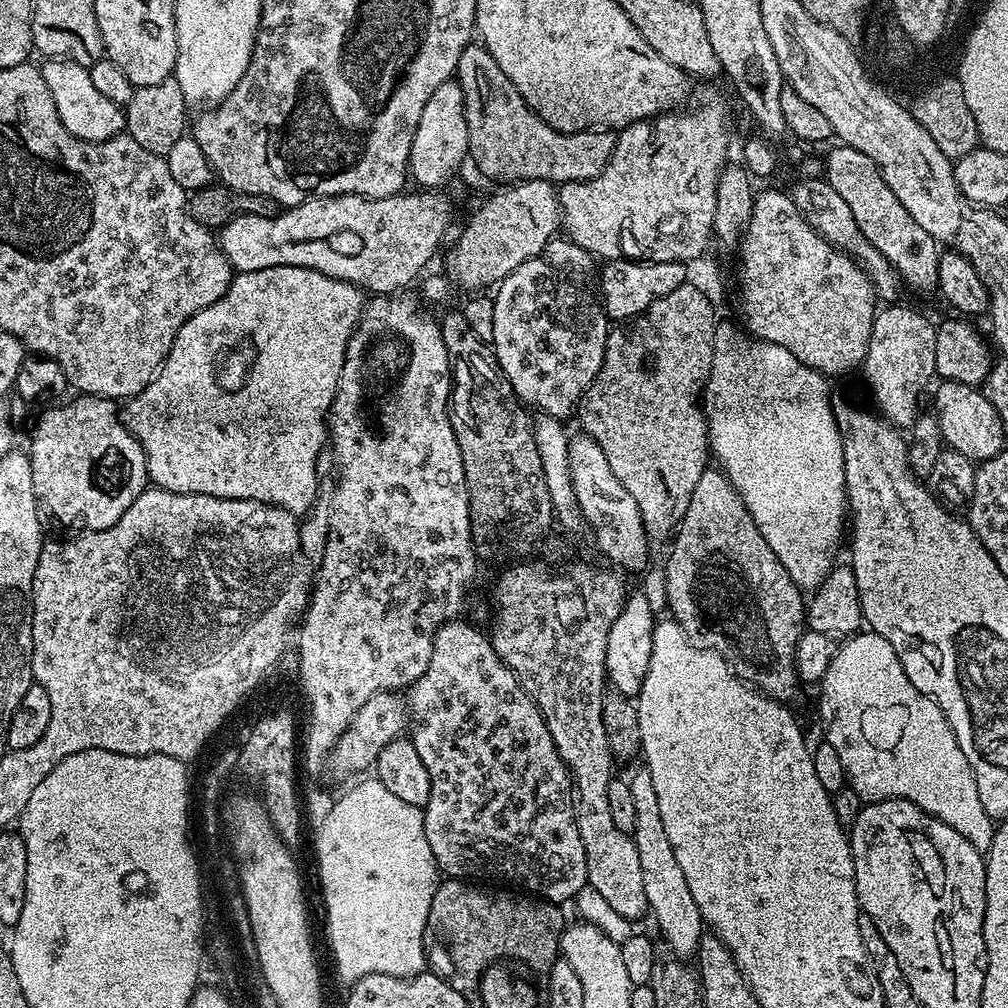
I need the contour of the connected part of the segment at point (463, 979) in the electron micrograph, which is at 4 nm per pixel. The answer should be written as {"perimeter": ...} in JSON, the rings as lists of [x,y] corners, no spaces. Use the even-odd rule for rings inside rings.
{"perimeter":[[[448,878],[443,881],[445,884],[437,883],[435,885],[435,894],[432,899],[432,905],[430,906],[430,914],[428,915],[428,926],[424,929],[424,939],[426,941],[426,960],[430,965],[431,971],[435,972],[438,976],[443,976],[449,984],[454,986],[454,990],[458,990],[465,997],[472,1002],[481,1001],[482,998],[482,985],[484,980],[487,980],[488,972],[492,971],[492,968],[497,966],[506,966],[508,972],[512,972],[512,976],[520,976],[520,981],[526,982],[528,988],[537,990],[541,987],[542,981],[548,975],[548,969],[556,963],[560,956],[560,934],[566,927],[566,919],[559,912],[555,903],[539,898],[533,898],[528,894],[517,894],[512,890],[504,890],[508,892],[495,892],[495,887],[481,886],[476,882],[465,882],[460,878]]]}

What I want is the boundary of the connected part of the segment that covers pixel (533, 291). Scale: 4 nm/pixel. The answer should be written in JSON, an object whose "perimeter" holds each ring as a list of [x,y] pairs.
{"perimeter":[[[553,238],[549,240],[546,247],[534,256],[522,262],[522,266],[518,266],[518,270],[514,270],[507,278],[500,281],[495,289],[496,296],[492,300],[494,306],[494,334],[490,341],[490,347],[496,354],[496,363],[499,364],[504,377],[510,382],[513,394],[521,404],[529,409],[537,408],[537,413],[543,414],[545,417],[567,418],[566,416],[574,412],[579,405],[580,398],[590,386],[590,382],[594,380],[598,374],[598,370],[602,366],[602,358],[606,350],[606,338],[610,331],[610,317],[604,310],[601,297],[598,295],[598,272],[592,269],[594,257],[591,252],[582,250],[582,246],[578,246],[574,241],[567,238]]]}

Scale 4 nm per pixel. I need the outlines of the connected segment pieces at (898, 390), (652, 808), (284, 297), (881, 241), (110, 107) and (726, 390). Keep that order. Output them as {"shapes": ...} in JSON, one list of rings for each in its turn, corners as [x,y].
{"shapes":[[[[896,302],[881,307],[872,320],[872,333],[864,355],[862,373],[876,399],[875,411],[901,430],[911,429],[918,415],[916,407],[920,404],[920,395],[936,376],[935,345],[936,324],[928,321],[916,308],[903,308],[900,302]]],[[[640,766],[633,776],[627,777],[628,785],[630,786],[630,794],[634,794],[634,815],[637,820],[634,822],[634,830],[631,832],[632,841],[638,846],[638,859],[642,862],[642,882],[646,886],[646,902],[648,903],[648,912],[650,916],[656,919],[656,924],[660,927],[660,932],[664,935],[664,940],[668,943],[667,951],[675,954],[681,958],[688,958],[695,953],[696,949],[700,946],[700,937],[705,931],[706,925],[704,919],[700,917],[698,906],[694,906],[694,897],[690,895],[690,886],[686,886],[686,874],[682,874],[682,866],[678,866],[678,858],[674,858],[674,846],[670,846],[670,838],[666,838],[666,826],[662,826],[662,813],[658,811],[658,794],[654,794],[654,782],[650,778],[650,770],[646,766]]],[[[274,266],[266,270],[236,272],[218,302],[198,310],[194,318],[181,326],[174,338],[174,346],[170,346],[170,354],[166,354],[164,365],[156,371],[156,377],[137,396],[127,397],[123,405],[124,427],[140,443],[146,454],[149,481],[157,488],[165,488],[167,492],[202,494],[231,500],[257,500],[259,504],[273,504],[276,508],[291,512],[297,518],[303,517],[318,499],[316,459],[326,444],[326,417],[332,407],[348,340],[360,323],[360,313],[365,307],[365,293],[357,285],[345,280],[335,280],[318,270],[298,266]]],[[[835,146],[823,157],[823,175],[838,190],[838,194],[846,206],[850,206],[850,214],[854,214],[854,222],[858,222],[858,230],[870,243],[878,249],[890,262],[890,266],[900,277],[903,287],[913,288],[916,292],[928,292],[938,285],[938,262],[941,249],[938,242],[914,218],[898,198],[894,198],[894,190],[886,186],[886,178],[878,170],[878,166],[862,150],[854,150],[847,146]]],[[[48,58],[39,65],[42,78],[46,78],[46,86],[50,86],[50,94],[54,94],[54,106],[58,106],[58,118],[62,118],[62,126],[74,134],[74,138],[86,142],[102,142],[121,135],[126,128],[126,112],[123,107],[110,98],[104,97],[90,78],[88,69],[73,60]]],[[[721,323],[716,329],[716,341],[714,342],[714,358],[708,380],[704,383],[702,393],[702,411],[708,422],[708,447],[715,463],[726,473],[736,493],[742,498],[750,518],[758,526],[762,538],[774,550],[778,562],[786,566],[792,581],[801,590],[815,590],[827,578],[834,567],[832,555],[836,552],[836,543],[840,540],[840,526],[846,522],[846,489],[844,486],[844,447],[840,431],[836,425],[836,419],[832,413],[832,404],[827,400],[828,388],[825,377],[814,369],[808,368],[786,346],[778,346],[774,342],[758,340],[743,331],[735,332],[730,325]]]]}

